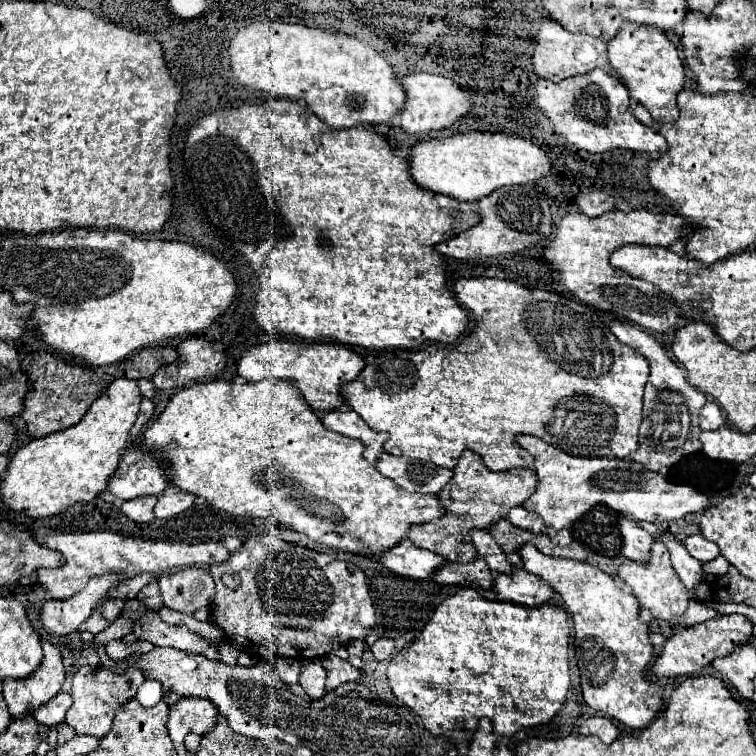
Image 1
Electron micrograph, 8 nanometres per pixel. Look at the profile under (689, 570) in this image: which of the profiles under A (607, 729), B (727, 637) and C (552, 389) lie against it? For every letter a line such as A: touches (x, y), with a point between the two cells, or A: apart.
A: apart
B: apart
C: apart

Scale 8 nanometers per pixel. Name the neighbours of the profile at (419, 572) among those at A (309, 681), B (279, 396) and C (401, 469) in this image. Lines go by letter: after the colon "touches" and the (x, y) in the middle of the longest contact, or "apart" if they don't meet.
A: apart
B: touches (390, 548)
C: apart

